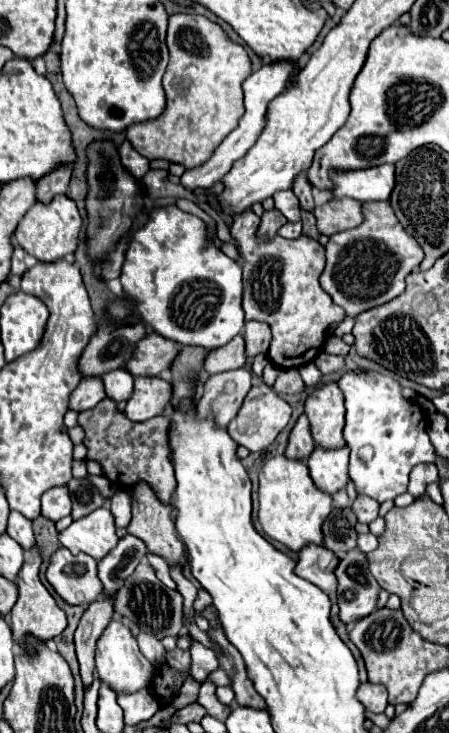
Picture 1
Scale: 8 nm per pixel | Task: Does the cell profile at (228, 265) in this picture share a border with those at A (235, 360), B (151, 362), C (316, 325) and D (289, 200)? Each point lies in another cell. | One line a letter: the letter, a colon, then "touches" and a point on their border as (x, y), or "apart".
A: touches (226, 342)
B: touches (165, 337)
C: touches (242, 291)
D: apart

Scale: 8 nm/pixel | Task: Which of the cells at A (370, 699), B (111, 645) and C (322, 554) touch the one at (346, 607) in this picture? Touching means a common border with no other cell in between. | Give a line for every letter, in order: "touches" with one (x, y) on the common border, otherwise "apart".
A: apart
B: apart
C: touches (336, 595)

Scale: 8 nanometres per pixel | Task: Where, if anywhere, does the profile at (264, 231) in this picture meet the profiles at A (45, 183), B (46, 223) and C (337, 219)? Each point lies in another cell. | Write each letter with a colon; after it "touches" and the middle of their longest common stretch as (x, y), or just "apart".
A: apart
B: apart
C: apart

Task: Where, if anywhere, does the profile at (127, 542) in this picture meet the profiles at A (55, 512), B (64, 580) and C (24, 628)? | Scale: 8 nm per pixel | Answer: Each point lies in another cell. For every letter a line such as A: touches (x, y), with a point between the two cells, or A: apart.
A: apart
B: touches (100, 579)
C: apart

